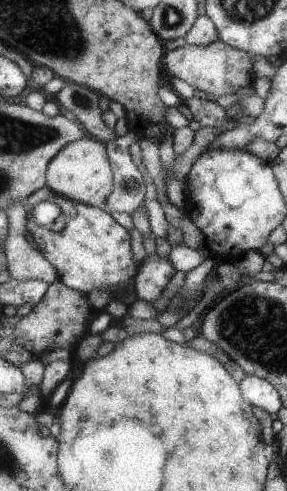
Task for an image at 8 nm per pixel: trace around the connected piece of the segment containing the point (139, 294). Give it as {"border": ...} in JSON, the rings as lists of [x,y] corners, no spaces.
{"border":[[[157,252],[146,256],[135,276],[135,297],[149,302],[157,300],[174,272],[170,259],[162,258]]]}

